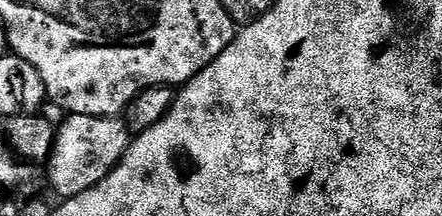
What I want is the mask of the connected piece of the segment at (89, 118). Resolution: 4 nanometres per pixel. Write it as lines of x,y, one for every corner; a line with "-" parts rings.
67,115
64,123
58,124
55,132
55,144
51,150
47,175
51,178
51,187
59,194
60,200
72,199
85,189
93,189
116,167
123,155
127,154
127,147
133,142
132,132
122,118
110,115

